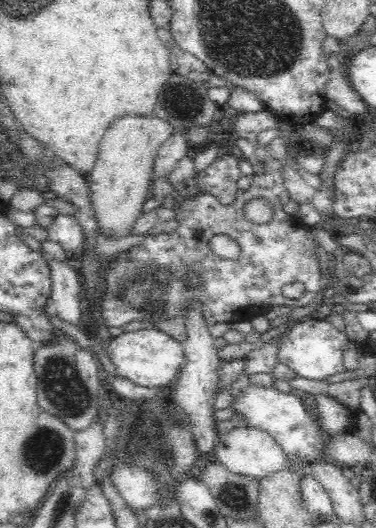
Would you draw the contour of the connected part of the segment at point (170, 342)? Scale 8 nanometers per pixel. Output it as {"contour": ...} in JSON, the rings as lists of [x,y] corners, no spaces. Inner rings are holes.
{"contour":[[[152,326],[142,327],[139,331],[121,333],[105,348],[118,375],[143,387],[161,387],[161,385],[171,387],[185,361],[181,342]]]}

